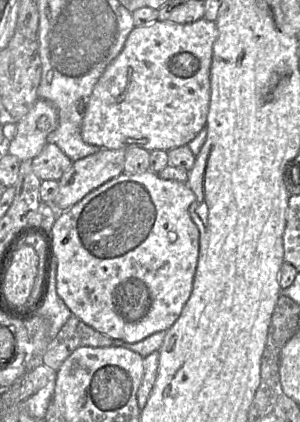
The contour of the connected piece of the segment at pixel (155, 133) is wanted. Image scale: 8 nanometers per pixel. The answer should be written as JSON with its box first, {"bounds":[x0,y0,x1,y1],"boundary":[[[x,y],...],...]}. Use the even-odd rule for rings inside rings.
{"bounds":[82,18,217,152],"boundary":[[[205,18],[184,24],[157,20],[134,27],[122,51],[93,88],[82,120],[82,140],[101,149],[140,147],[150,152],[187,145],[206,126],[211,94],[210,68],[217,37],[216,23]]]}

